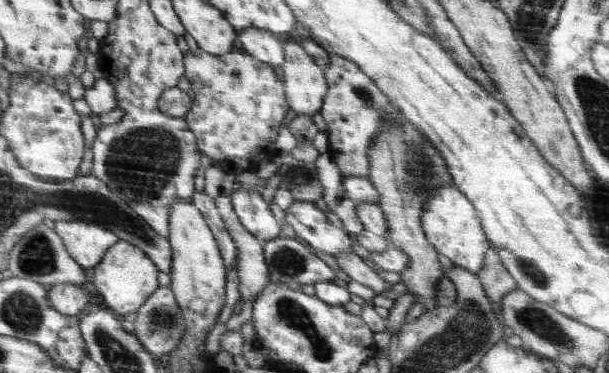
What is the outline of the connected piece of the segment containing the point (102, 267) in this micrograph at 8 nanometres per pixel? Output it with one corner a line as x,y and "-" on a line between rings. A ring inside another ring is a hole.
121,240
94,268
94,284
109,308
119,313
121,317
131,315
141,310
147,300
159,290
159,266
146,251
143,251
143,248

